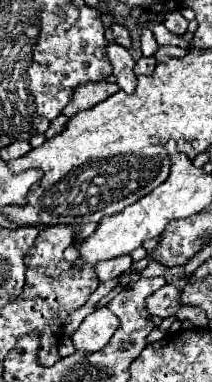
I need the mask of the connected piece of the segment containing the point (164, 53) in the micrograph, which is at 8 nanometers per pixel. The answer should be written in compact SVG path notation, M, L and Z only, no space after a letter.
M161 45L161 47L157 47L157 51L155 51L153 57L159 63L159 61L165 61L165 59L183 57L183 55L187 55L187 49L181 49L181 47L175 47L175 45Z

